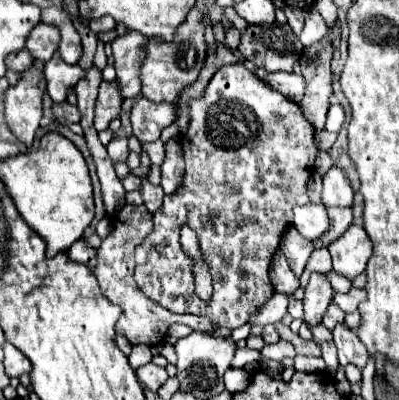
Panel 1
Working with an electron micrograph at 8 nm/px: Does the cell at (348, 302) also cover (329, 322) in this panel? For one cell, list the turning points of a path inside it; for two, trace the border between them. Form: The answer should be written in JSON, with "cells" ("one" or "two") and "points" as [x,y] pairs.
{"cells":"two","points":[[333,301],[335,304],[337,304],[337,306],[339,306],[339,308],[341,308],[341,310],[343,310],[343,312],[346,313]]}

